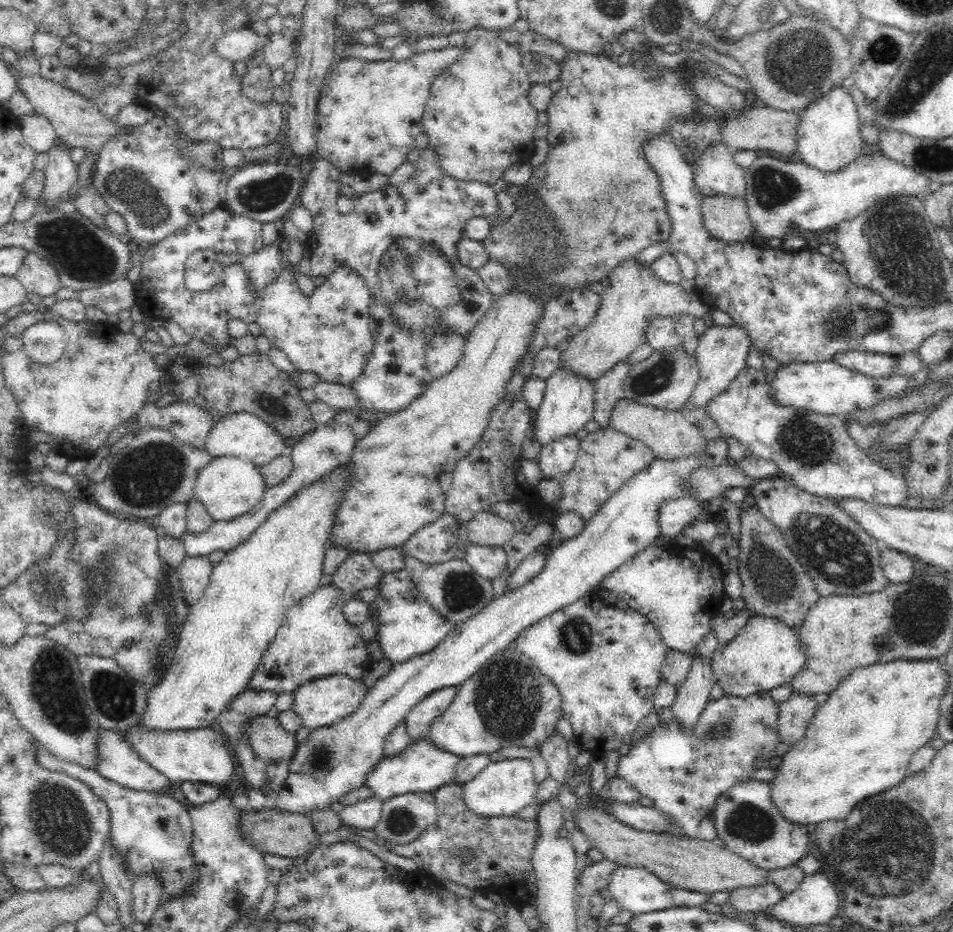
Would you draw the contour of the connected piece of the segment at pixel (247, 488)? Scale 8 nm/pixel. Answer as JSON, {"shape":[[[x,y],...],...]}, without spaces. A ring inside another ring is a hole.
{"shape":[[[215,457],[210,464],[198,471],[198,480],[194,488],[194,498],[202,502],[208,514],[217,522],[234,520],[252,512],[260,501],[264,501],[264,492],[268,484],[264,481],[260,466],[241,457]]]}

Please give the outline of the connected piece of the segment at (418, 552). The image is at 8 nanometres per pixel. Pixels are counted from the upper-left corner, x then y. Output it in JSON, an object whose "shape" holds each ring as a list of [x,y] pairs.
{"shape":[[[445,512],[436,522],[412,534],[402,548],[406,554],[424,565],[436,565],[459,559],[459,526],[458,520]]]}

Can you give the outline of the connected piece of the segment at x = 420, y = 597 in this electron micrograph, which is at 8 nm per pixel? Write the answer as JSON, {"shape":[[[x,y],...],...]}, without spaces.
{"shape":[[[406,569],[385,573],[377,586],[380,591],[369,611],[378,611],[380,628],[376,640],[385,658],[393,663],[404,662],[434,650],[435,646],[456,630],[452,621],[446,620],[438,610],[432,608]]]}

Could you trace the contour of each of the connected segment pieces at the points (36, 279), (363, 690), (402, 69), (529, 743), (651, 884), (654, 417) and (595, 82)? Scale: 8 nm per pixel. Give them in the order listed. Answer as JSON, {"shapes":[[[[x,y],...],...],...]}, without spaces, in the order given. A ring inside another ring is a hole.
{"shapes":[[[[27,251],[15,274],[17,280],[28,293],[42,297],[52,296],[61,288],[58,273],[54,267],[38,253]]],[[[332,674],[322,678],[314,678],[306,684],[298,685],[293,695],[292,710],[302,719],[302,725],[307,729],[315,729],[322,726],[330,726],[338,720],[342,720],[347,714],[358,710],[363,696],[368,692],[368,687],[361,679],[353,679],[342,674]]],[[[449,45],[424,54],[413,53],[404,61],[368,62],[348,58],[338,62],[336,68],[331,68],[326,74],[318,99],[317,151],[320,158],[329,160],[341,172],[356,176],[364,177],[375,172],[391,175],[400,164],[406,162],[406,156],[415,148],[416,137],[423,132],[423,114],[434,80],[456,64],[464,52],[464,45]]],[[[506,648],[500,652],[494,654],[480,670],[476,671],[476,674],[473,674],[468,680],[464,681],[461,685],[458,686],[455,699],[452,701],[452,704],[448,706],[446,710],[439,717],[436,717],[428,732],[426,732],[426,739],[432,743],[432,745],[438,747],[442,751],[446,751],[453,756],[458,756],[460,758],[475,756],[477,754],[492,753],[500,750],[501,748],[506,747],[520,747],[526,746],[526,748],[539,748],[539,746],[548,740],[550,736],[556,733],[556,723],[562,719],[561,704],[560,704],[560,693],[554,683],[544,676],[540,672],[540,669],[526,656],[521,656],[515,649]]],[[[617,865],[612,870],[612,876],[610,876],[606,888],[611,892],[612,898],[617,900],[620,909],[628,910],[633,915],[666,910],[676,906],[684,906],[684,904],[688,907],[696,907],[708,900],[707,893],[674,889],[645,868],[626,865]]],[[[620,398],[610,410],[610,428],[641,440],[652,449],[655,458],[682,458],[688,454],[698,454],[706,439],[697,429],[693,421],[678,410],[664,410],[654,406],[646,406],[629,398]]],[[[567,52],[564,60],[560,62],[560,75],[559,81],[562,83],[562,87],[553,94],[552,102],[547,108],[549,116],[548,125],[548,143],[550,143],[550,154],[548,154],[547,161],[539,167],[533,168],[532,175],[525,188],[533,188],[539,198],[543,200],[545,204],[545,210],[553,216],[553,220],[557,222],[559,226],[559,243],[563,244],[563,257],[561,258],[561,267],[551,274],[548,280],[539,281],[539,285],[546,287],[549,284],[556,284],[558,288],[564,288],[564,291],[572,291],[573,289],[585,289],[587,285],[592,282],[599,282],[605,276],[609,276],[610,272],[620,264],[620,262],[631,258],[639,253],[640,250],[650,246],[652,242],[658,242],[658,240],[664,240],[669,238],[671,234],[670,217],[666,213],[666,201],[662,197],[662,189],[660,189],[660,183],[658,183],[658,177],[656,173],[648,167],[648,162],[644,159],[643,143],[647,142],[649,137],[653,135],[660,135],[665,130],[666,133],[670,132],[670,120],[672,118],[678,118],[688,122],[690,119],[695,118],[701,114],[701,110],[698,110],[696,106],[696,95],[692,93],[691,79],[695,76],[697,68],[686,68],[681,65],[676,70],[664,68],[664,74],[662,74],[662,80],[660,82],[653,82],[649,80],[646,70],[644,70],[644,64],[638,61],[636,64],[619,65],[616,62],[609,60],[604,54],[588,54],[582,52]]]]}

